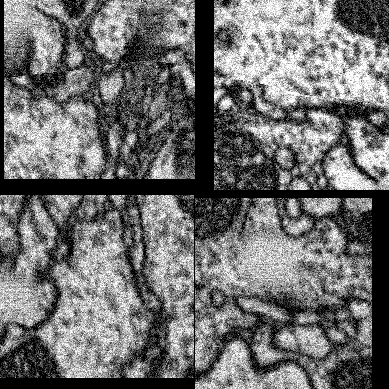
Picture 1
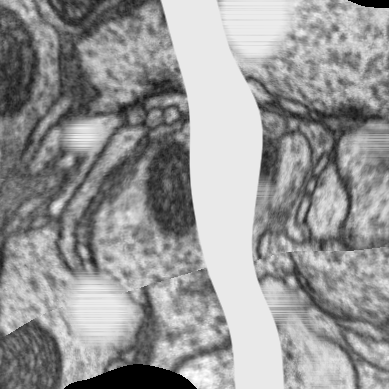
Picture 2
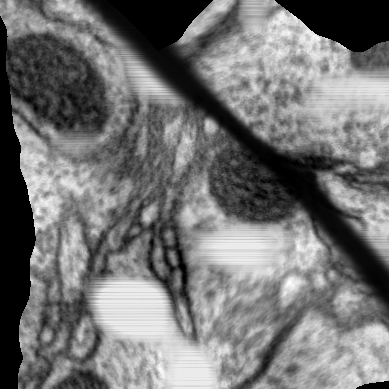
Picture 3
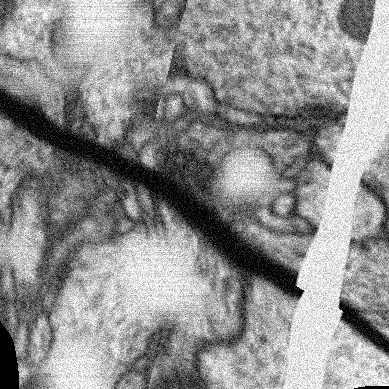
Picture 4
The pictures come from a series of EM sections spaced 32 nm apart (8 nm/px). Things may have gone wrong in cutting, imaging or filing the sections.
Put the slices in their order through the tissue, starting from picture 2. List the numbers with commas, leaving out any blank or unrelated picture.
2, 4, 3, 1

